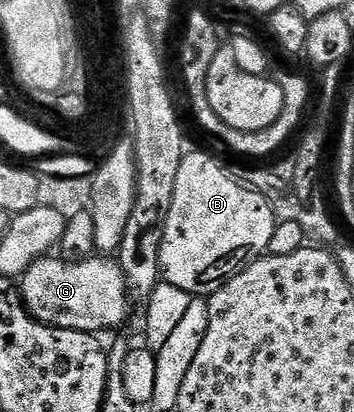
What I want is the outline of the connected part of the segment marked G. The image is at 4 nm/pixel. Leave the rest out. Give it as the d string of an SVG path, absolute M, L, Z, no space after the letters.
M56 254L43 256L25 270L18 291L28 313L52 328L101 334L128 320L128 283L119 263L112 258L70 261Z

